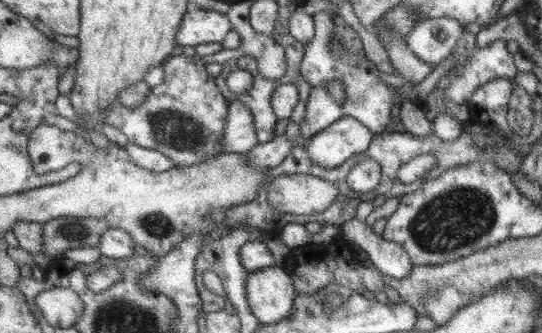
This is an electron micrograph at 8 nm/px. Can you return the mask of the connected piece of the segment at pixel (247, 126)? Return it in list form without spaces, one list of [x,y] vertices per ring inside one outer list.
[[[237,99],[231,101],[221,141],[221,153],[239,152],[238,154],[245,155],[257,143],[259,142],[253,112],[247,104]]]

